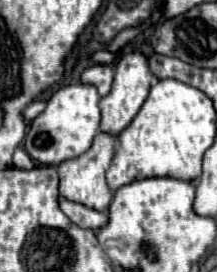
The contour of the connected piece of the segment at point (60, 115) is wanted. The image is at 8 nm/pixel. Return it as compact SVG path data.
M73 83L61 87L49 101L45 111L31 123L25 135L25 149L33 161L41 165L59 165L61 161L79 157L87 147L91 147L93 137L99 133L99 93L95 85Z

